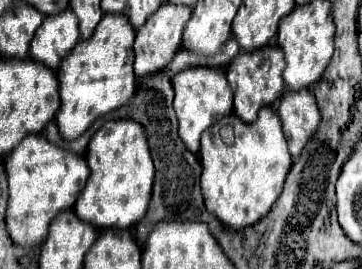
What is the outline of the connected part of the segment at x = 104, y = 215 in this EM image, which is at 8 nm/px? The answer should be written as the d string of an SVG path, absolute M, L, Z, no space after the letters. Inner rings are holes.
M134 120L106 122L92 136L86 162L90 166L90 178L74 204L78 218L98 228L128 228L136 224L146 214L154 180L154 164L142 126Z

